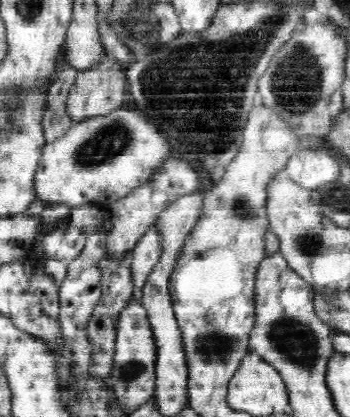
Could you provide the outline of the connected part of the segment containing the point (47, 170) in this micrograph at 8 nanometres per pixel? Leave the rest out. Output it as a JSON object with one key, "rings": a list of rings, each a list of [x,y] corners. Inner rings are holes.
{"rings":[[[120,107],[104,116],[74,122],[64,136],[46,142],[37,175],[34,176],[38,200],[43,204],[54,203],[71,208],[80,205],[100,206],[105,201],[116,203],[116,200],[130,195],[138,187],[152,182],[154,176],[160,174],[168,160],[173,158],[172,147],[162,138],[158,128],[150,124],[148,117],[140,116],[138,111],[140,110]]]}

